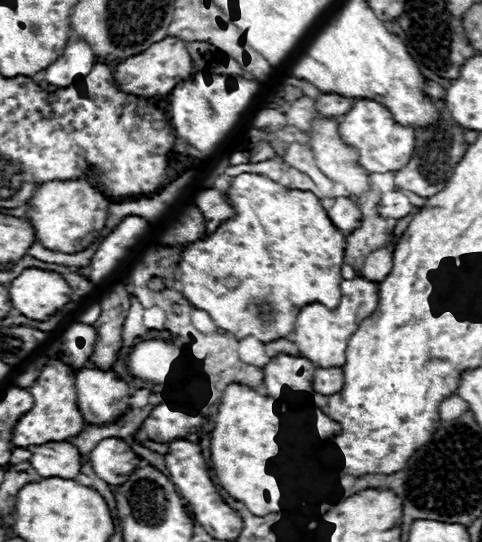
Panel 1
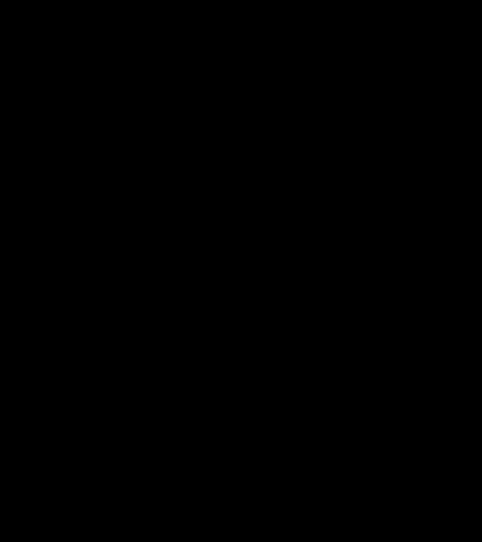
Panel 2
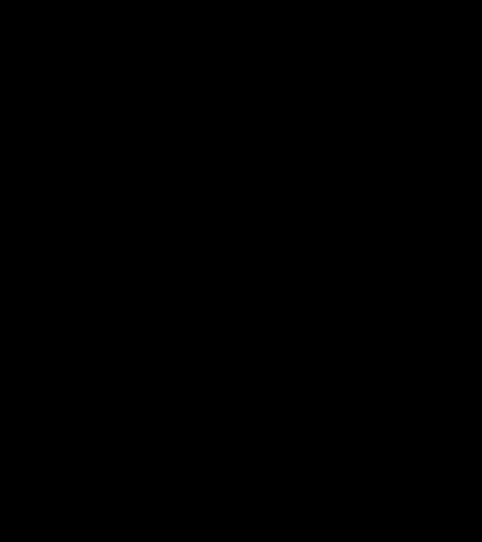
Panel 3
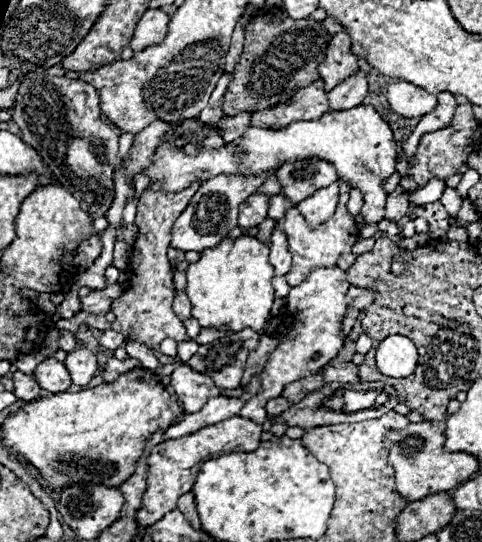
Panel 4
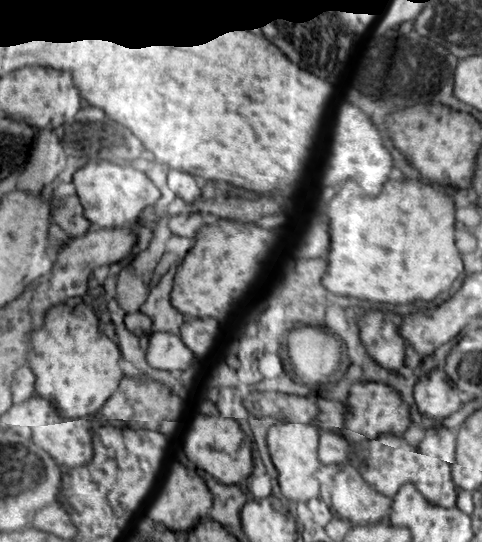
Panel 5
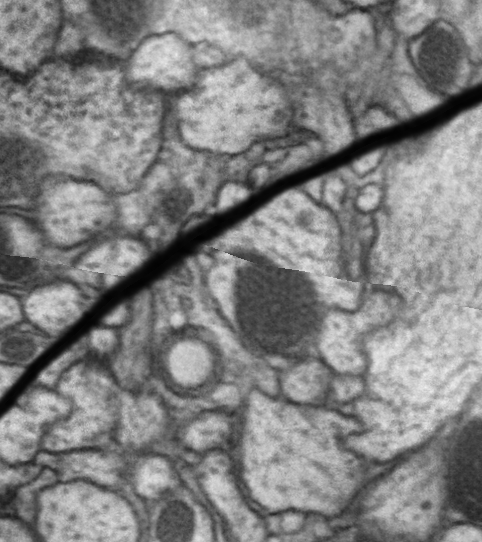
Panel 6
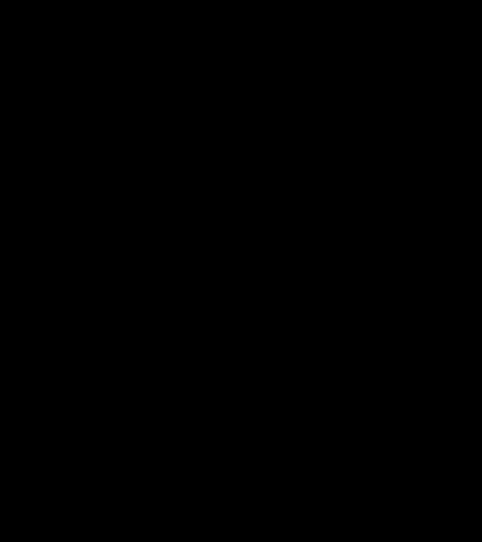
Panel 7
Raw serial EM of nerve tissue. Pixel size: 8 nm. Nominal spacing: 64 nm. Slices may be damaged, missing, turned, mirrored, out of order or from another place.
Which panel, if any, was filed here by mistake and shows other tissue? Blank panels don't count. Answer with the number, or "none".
4

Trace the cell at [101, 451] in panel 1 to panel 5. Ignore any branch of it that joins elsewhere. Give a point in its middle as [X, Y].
[438, 398]

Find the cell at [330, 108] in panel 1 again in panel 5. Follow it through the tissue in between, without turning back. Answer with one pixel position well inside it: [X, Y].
[70, 217]

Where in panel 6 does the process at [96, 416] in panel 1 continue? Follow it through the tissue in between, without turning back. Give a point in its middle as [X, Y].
[142, 417]

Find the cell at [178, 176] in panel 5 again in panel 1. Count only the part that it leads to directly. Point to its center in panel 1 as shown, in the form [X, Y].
[395, 206]

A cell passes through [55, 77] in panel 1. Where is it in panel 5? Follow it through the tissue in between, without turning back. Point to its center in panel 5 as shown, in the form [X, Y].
[53, 519]

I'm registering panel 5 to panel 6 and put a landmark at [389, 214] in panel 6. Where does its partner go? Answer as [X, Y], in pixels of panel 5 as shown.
[198, 166]

